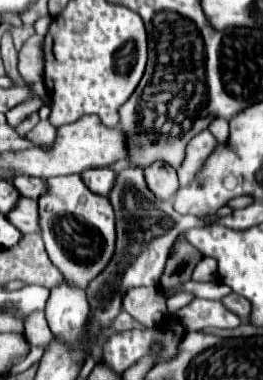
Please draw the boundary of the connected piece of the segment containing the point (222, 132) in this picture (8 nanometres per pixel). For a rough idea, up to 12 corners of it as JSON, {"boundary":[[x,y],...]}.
{"boundary":[[213,120],[209,132],[225,144],[229,138],[229,124]]}

